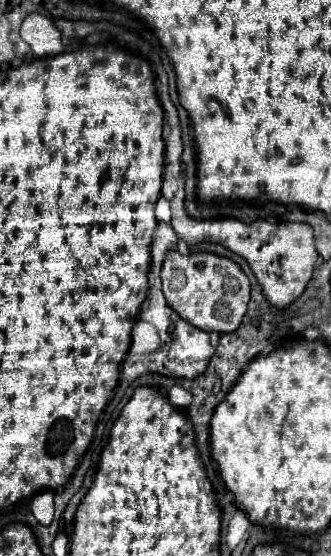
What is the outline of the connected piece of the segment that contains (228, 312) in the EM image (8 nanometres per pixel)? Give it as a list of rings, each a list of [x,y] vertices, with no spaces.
[[[167,252],[161,268],[163,292],[169,306],[179,312],[189,324],[209,332],[235,332],[245,316],[249,302],[249,278],[245,272],[229,258],[211,252]]]

